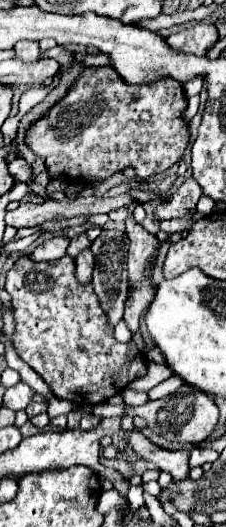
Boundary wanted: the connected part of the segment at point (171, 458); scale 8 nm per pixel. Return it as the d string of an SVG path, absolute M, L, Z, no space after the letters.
M130 431L130 443L134 447L134 451L158 465L162 471L168 471L174 479L188 479L190 475L190 465L188 465L188 457L190 457L190 451L186 449L180 449L180 451L168 451L168 449L162 449L158 445L154 445L152 441L148 441L140 431Z

